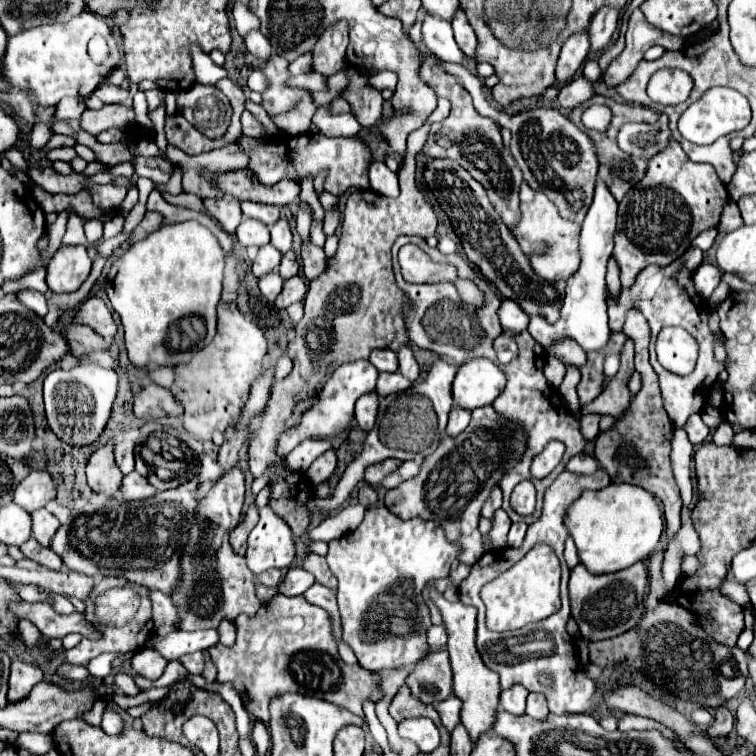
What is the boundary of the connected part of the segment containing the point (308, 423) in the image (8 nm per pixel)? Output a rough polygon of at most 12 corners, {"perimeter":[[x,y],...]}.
{"perimeter":[[369,360],[339,366],[319,406],[281,434],[287,456],[307,438],[349,430],[357,398],[375,390]]}

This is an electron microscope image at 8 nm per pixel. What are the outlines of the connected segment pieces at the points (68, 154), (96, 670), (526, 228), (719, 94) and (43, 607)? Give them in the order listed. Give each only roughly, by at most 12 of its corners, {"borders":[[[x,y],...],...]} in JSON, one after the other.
{"borders":[[[67,146],[43,154],[45,160],[71,162],[77,154]],[[101,654],[89,664],[95,678],[113,674],[111,660],[115,656],[131,658],[133,654]],[[543,192],[521,202],[513,234],[533,272],[567,280],[581,226]],[[733,88],[691,104],[679,132],[693,144],[743,130],[751,108]],[[11,602],[19,620],[33,622],[43,638],[79,632],[95,638],[99,630],[73,612],[57,614],[47,602]]]}

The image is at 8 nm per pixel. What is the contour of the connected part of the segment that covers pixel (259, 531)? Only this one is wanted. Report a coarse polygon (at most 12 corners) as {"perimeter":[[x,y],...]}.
{"perimeter":[[271,510],[247,540],[247,566],[261,574],[289,568],[291,530]]}

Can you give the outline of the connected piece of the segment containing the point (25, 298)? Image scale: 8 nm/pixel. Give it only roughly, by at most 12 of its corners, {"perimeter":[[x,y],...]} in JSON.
{"perimeter":[[33,290],[17,294],[19,300],[35,314],[47,314],[47,300]]}

